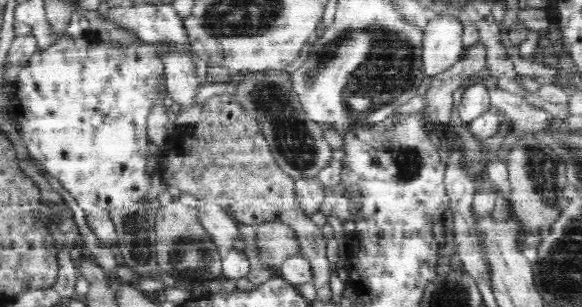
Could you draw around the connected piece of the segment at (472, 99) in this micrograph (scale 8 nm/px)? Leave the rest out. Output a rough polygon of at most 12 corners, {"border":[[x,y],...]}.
{"border":[[482,82],[462,87],[457,111],[463,121],[488,112],[491,100]]}

